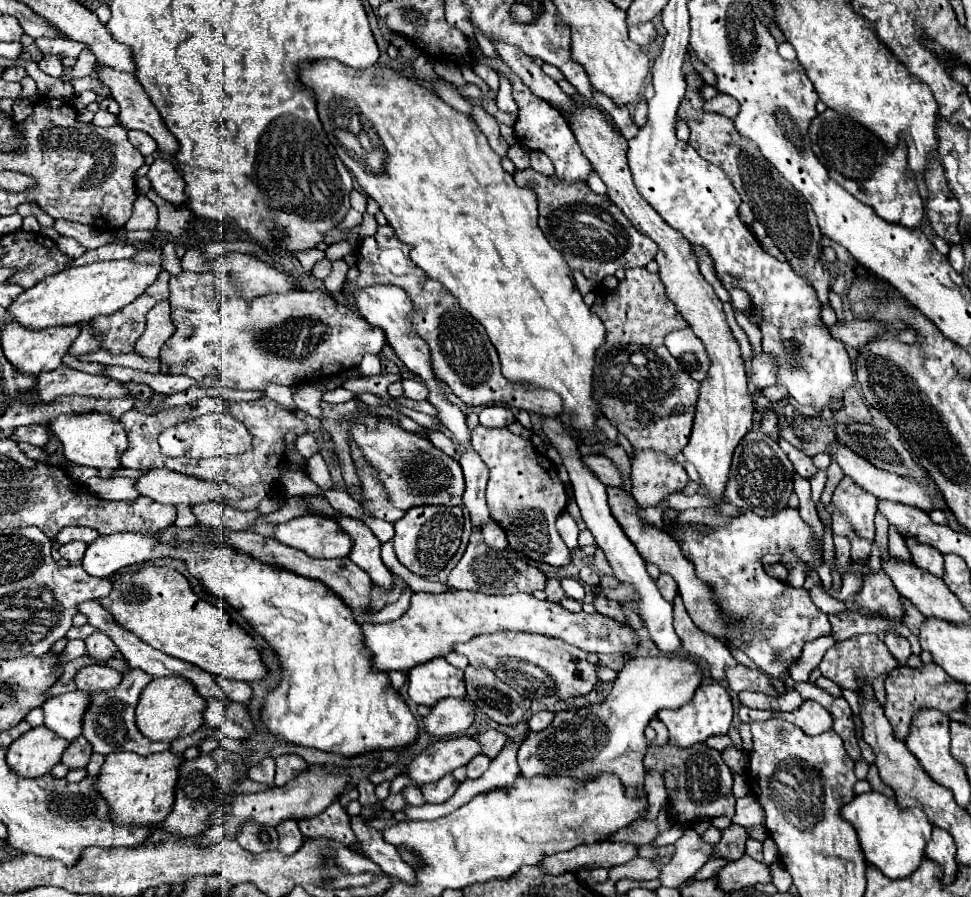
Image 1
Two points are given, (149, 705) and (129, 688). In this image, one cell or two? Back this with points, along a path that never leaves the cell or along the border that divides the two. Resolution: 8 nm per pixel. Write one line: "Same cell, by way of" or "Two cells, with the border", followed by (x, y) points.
Two cells, with the border (153, 678), (144, 688), (142, 694), (140, 694), (135, 711), (135, 723), (138, 730), (146, 738), (156, 742), (168, 741), (170, 743)

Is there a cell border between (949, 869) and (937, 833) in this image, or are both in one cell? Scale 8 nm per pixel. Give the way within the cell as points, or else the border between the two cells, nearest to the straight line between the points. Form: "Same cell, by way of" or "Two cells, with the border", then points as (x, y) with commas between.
Same cell, by way of (943, 851)

